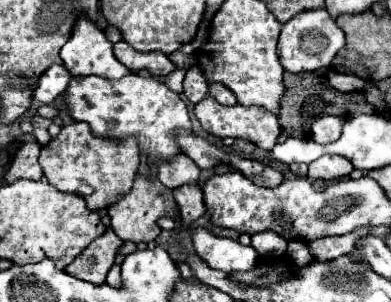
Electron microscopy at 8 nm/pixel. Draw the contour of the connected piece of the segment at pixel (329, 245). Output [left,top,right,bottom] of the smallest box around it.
[308,228,372,260]

